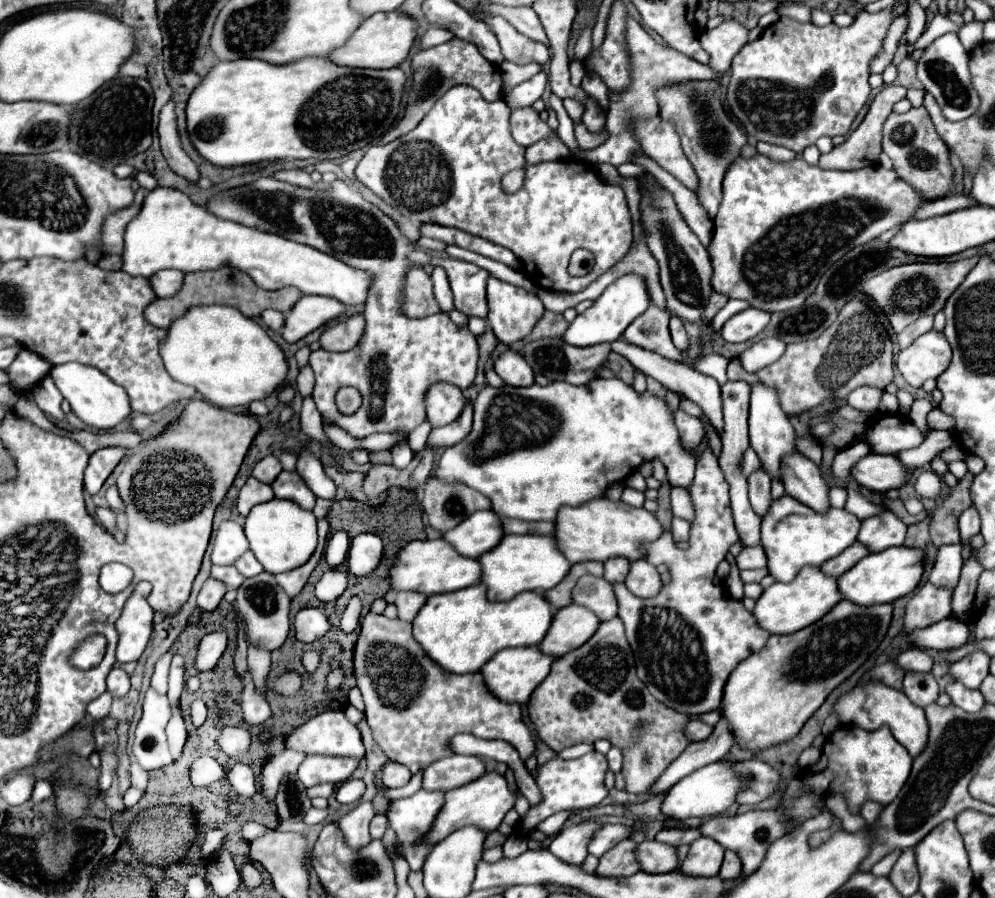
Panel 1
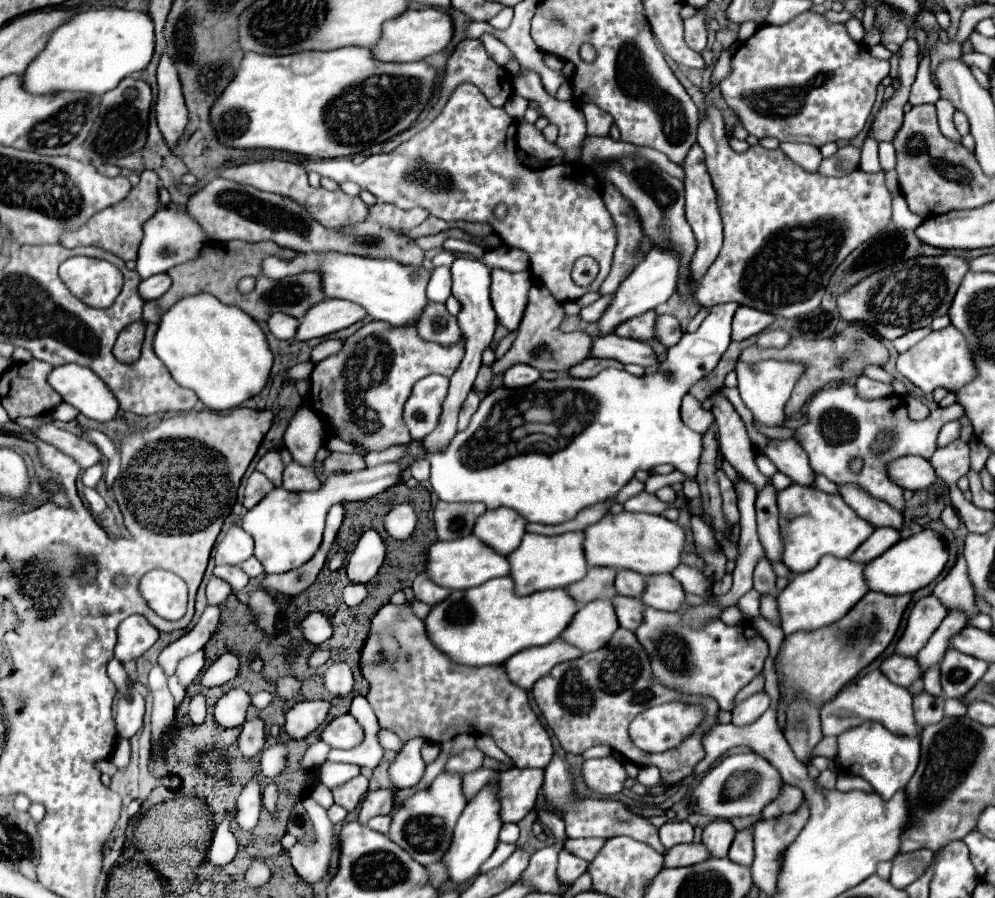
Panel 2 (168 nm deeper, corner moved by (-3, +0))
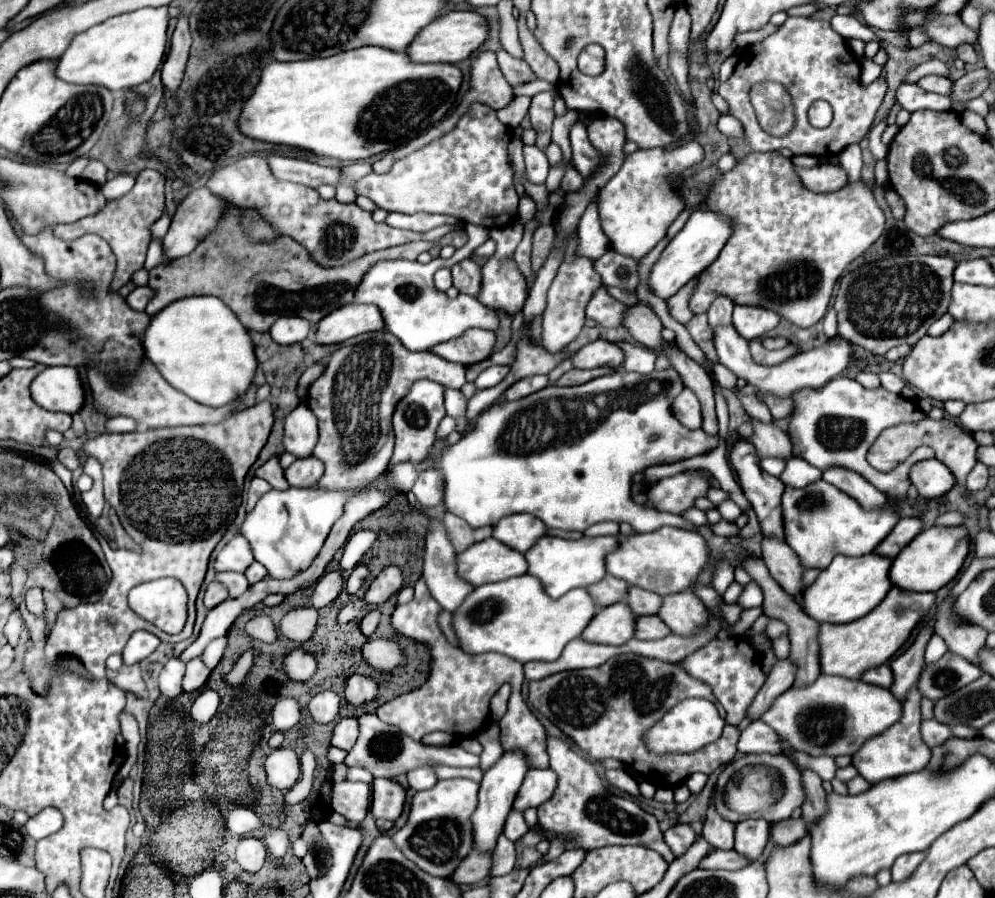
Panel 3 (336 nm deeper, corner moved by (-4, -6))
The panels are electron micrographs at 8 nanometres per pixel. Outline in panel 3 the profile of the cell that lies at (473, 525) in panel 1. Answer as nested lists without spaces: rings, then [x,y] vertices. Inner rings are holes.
[[[512,514],[494,526],[492,536],[514,550],[528,552],[542,536],[546,536],[546,526],[532,514]]]

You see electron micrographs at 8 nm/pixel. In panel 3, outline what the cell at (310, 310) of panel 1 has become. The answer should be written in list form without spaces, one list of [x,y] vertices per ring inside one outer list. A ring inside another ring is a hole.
[[[348,304],[316,324],[316,344],[340,344],[358,334],[384,330],[384,318],[374,304]]]

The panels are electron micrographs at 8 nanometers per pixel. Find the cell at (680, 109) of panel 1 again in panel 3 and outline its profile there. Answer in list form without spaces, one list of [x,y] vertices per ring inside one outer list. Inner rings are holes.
[[[690,280],[684,288],[680,288],[672,298],[666,300],[670,316],[672,316],[676,322],[680,322],[680,324],[688,324],[690,318],[694,316],[694,314],[688,310],[688,298],[690,298],[690,294],[692,294],[692,284],[696,284],[696,280]]]

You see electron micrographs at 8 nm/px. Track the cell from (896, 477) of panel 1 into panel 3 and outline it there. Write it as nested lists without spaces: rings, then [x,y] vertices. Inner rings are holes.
[[[932,458],[932,460],[918,462],[912,468],[910,482],[918,488],[918,492],[922,496],[940,498],[940,496],[944,496],[946,492],[952,490],[952,486],[956,484],[956,478],[954,478],[954,474],[950,472],[950,468],[946,464]]]

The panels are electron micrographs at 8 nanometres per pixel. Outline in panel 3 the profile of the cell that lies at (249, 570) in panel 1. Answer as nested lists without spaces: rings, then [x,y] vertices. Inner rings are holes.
[[[252,562],[244,574],[246,574],[246,578],[248,578],[248,582],[250,582],[250,584],[256,584],[256,582],[260,582],[262,578],[266,578],[266,576],[268,576],[266,568],[264,568],[260,562]]]

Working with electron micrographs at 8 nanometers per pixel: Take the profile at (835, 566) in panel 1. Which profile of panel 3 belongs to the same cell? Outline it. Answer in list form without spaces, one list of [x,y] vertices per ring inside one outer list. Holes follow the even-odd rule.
[[[902,518],[894,530],[880,542],[880,546],[874,550],[878,554],[884,554],[884,556],[898,556],[900,550],[914,540],[914,536],[922,530],[922,520],[920,518]]]

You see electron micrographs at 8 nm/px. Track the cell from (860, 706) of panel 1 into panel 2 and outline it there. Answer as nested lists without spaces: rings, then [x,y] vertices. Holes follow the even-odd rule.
[[[871,670],[863,678],[853,682],[851,686],[843,688],[833,700],[829,700],[827,704],[821,706],[823,736],[839,736],[843,730],[855,728],[869,720],[883,724],[889,732],[899,734],[899,736],[909,736],[909,738],[919,736],[923,728],[917,724],[917,720],[913,716],[911,700],[913,700],[913,696],[907,688],[893,684],[887,676],[883,676],[881,670]]]

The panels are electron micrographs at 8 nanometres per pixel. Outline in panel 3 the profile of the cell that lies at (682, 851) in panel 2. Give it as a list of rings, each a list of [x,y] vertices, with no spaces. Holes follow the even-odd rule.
[[[714,850],[714,854],[708,854],[704,862],[700,862],[700,868],[722,868],[722,870],[740,870],[748,866],[750,860],[736,850]]]

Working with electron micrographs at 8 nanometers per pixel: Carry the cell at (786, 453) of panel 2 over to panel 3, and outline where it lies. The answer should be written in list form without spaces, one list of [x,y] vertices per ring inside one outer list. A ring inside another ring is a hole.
[[[750,418],[752,424],[752,438],[750,442],[756,448],[760,458],[764,456],[778,456],[778,458],[792,458],[792,442],[788,442],[788,434],[782,432],[774,422],[764,424],[756,418]]]

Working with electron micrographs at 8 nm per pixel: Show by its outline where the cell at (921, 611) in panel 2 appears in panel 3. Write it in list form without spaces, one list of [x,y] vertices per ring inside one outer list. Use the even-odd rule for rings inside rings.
[[[922,626],[914,644],[904,654],[894,658],[890,664],[892,674],[894,674],[894,682],[890,686],[890,692],[898,702],[906,700],[906,694],[914,688],[916,678],[920,676],[920,670],[924,668],[924,646],[928,644],[930,636],[932,636],[932,630],[926,630]]]

